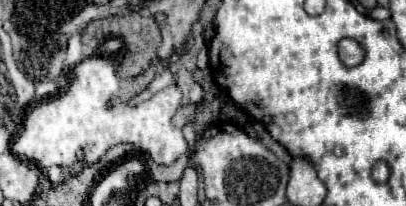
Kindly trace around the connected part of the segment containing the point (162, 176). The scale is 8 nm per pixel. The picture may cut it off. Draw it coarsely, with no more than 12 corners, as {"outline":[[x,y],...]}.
{"outline":[[187,156],[171,166],[157,166],[149,160],[149,174],[155,182],[177,182],[185,168]]}

